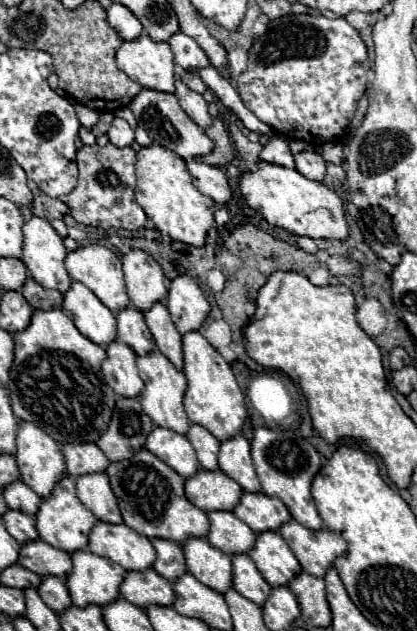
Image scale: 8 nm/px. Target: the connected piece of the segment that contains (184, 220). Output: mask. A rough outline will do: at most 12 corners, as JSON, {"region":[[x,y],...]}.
{"region":[[138,151],[136,201],[174,241],[202,247],[214,201],[184,159]]}

